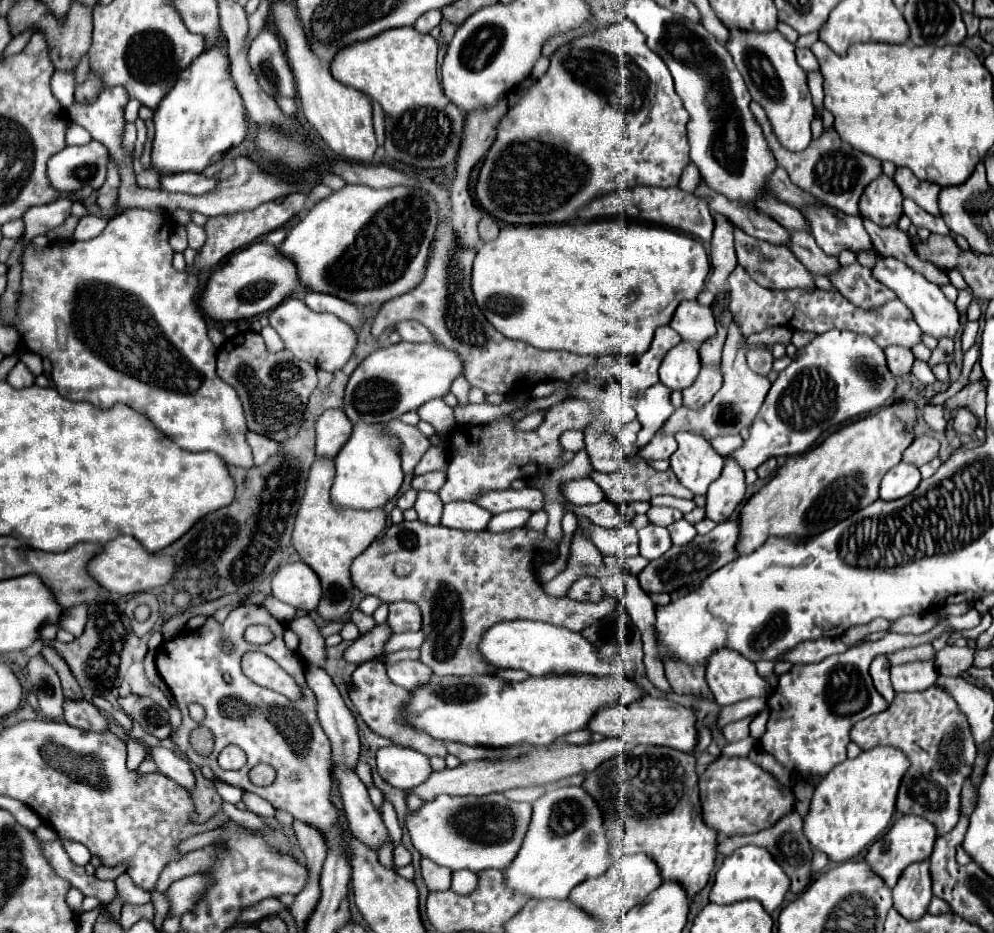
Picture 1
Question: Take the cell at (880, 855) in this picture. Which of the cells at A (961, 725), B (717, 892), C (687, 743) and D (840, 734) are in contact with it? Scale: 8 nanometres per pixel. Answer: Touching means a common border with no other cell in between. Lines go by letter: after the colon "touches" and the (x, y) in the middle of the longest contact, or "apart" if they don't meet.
A: touches (923, 818)
B: apart
C: apart
D: apart

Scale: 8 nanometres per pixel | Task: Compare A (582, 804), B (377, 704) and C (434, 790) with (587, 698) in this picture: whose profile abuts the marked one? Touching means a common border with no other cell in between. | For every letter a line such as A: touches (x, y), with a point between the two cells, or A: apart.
A: apart
B: touches (416, 726)
C: touches (550, 744)

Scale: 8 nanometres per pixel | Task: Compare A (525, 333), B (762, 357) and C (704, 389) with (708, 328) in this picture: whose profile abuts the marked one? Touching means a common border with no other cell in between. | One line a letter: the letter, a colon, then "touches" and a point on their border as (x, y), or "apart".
A: touches (677, 307)
B: apart
C: apart

